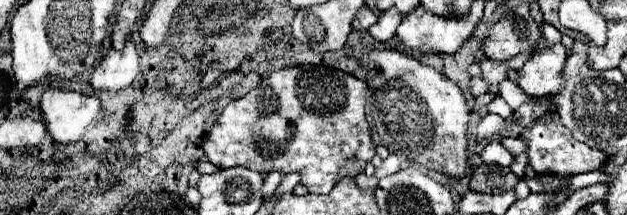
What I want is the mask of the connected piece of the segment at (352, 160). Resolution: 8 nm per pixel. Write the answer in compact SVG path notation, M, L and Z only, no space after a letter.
M295 65L283 67L263 79L261 85L251 89L245 97L229 103L211 133L203 143L203 151L209 161L221 169L247 167L257 173L283 171L301 173L301 183L315 195L325 195L333 189L341 177L355 177L369 159L375 155L375 147L369 137L369 123L365 117L367 83L333 67L323 65Z

